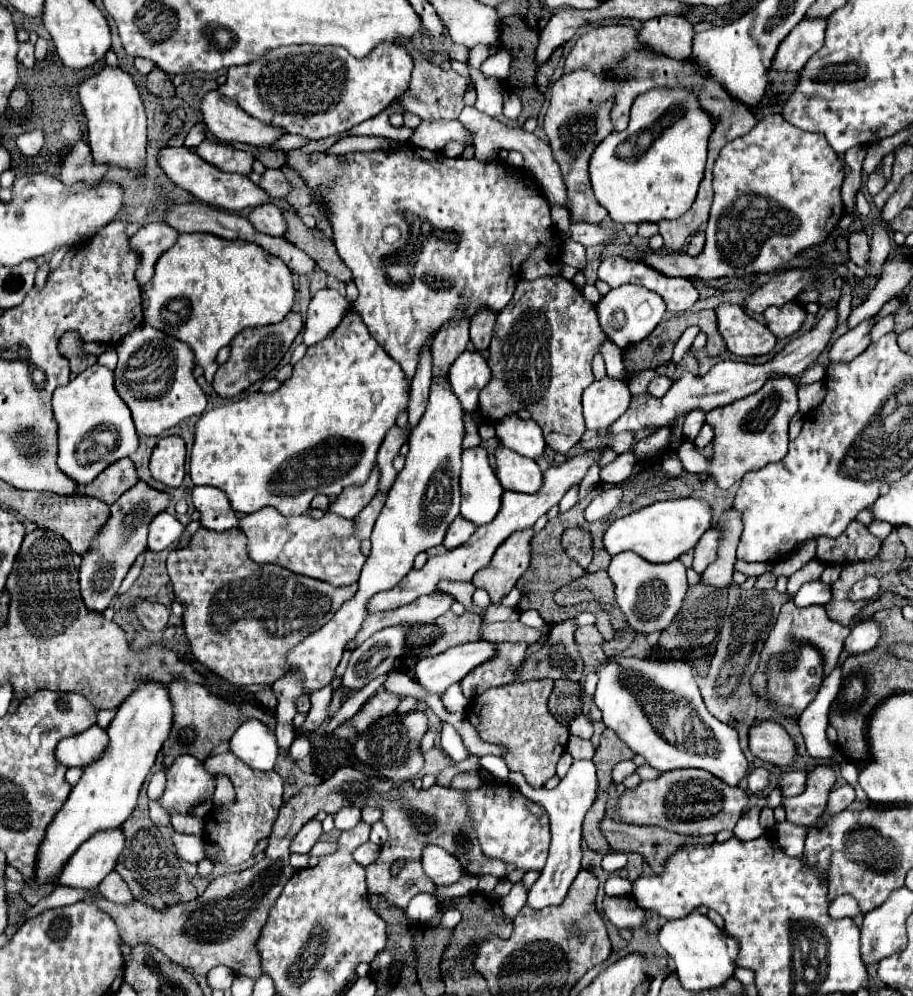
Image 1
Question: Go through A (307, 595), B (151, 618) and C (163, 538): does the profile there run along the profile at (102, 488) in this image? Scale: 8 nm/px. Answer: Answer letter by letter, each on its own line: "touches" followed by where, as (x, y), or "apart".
A: apart
B: apart
C: apart

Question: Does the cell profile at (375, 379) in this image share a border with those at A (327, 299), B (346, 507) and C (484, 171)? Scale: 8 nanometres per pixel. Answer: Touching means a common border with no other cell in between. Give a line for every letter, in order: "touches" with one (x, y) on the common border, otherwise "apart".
A: touches (330, 332)
B: touches (355, 483)
C: touches (380, 344)

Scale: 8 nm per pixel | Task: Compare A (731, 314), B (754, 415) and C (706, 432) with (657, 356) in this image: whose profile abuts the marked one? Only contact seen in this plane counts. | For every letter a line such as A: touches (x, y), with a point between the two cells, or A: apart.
A: touches (718, 330)
B: apart
C: apart

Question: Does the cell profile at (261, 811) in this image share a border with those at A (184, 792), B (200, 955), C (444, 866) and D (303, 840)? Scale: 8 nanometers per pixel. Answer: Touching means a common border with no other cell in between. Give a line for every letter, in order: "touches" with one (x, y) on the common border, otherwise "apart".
A: touches (207, 769)
B: touches (275, 820)
C: apart
D: apart

